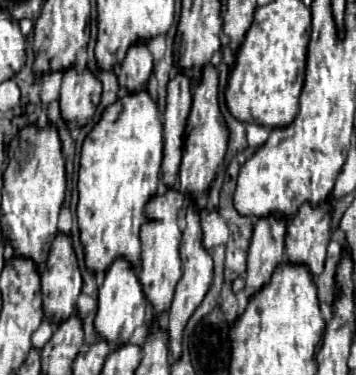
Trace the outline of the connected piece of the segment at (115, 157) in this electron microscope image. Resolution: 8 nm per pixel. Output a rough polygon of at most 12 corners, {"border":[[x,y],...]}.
{"border":[[132,43],[126,95],[82,145],[78,227],[98,273],[140,265],[162,165],[154,59]]}

